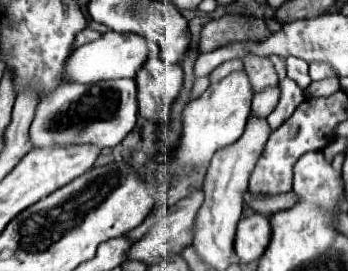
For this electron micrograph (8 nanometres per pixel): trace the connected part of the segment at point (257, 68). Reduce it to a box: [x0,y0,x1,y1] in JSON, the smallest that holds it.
[241,54,279,92]

